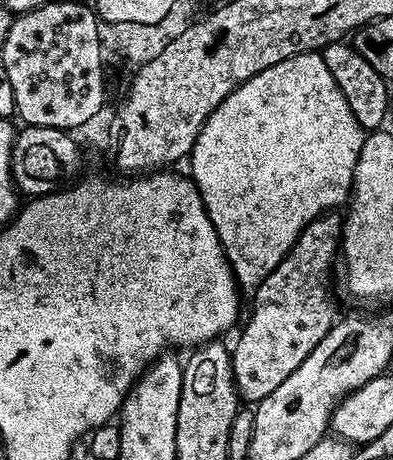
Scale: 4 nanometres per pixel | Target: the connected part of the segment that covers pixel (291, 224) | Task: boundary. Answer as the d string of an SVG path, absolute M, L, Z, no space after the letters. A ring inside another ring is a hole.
M305 51L299 55L288 57L288 61L280 61L280 65L272 65L256 77L241 83L237 89L218 108L210 114L208 121L200 129L196 137L196 145L188 156L190 163L189 174L192 176L194 185L197 187L202 200L206 206L208 217L218 234L220 245L230 262L230 268L234 271L234 278L237 279L239 288L257 289L262 282L280 265L280 261L292 249L292 245L298 240L298 235L302 230L323 213L333 212L338 206L345 204L351 198L354 189L354 174L356 173L356 161L360 157L360 149L364 145L367 132L362 130L362 126L356 121L344 93L336 85L332 73L328 73L328 65L324 65L324 57L317 51Z

